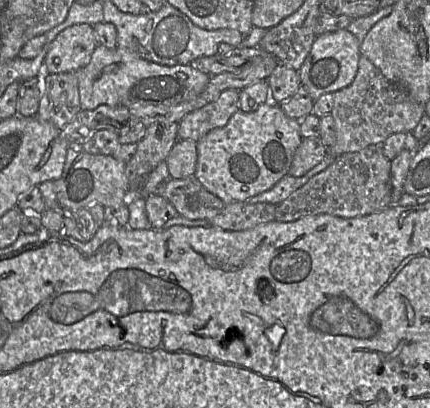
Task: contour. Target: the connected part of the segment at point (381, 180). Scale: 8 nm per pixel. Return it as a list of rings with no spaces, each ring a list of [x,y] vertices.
[[[382,144],[342,154],[276,205],[275,220],[290,222],[317,214],[351,218],[384,210],[391,206],[390,170],[391,161],[383,154]]]

